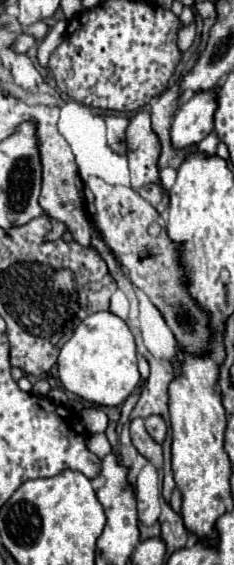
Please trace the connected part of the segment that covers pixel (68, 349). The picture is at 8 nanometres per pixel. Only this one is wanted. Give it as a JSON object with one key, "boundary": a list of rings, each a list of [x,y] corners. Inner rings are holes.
{"boundary":[[[110,310],[90,314],[62,346],[58,374],[64,388],[76,396],[100,406],[120,406],[140,384],[136,344],[128,324]]]}

